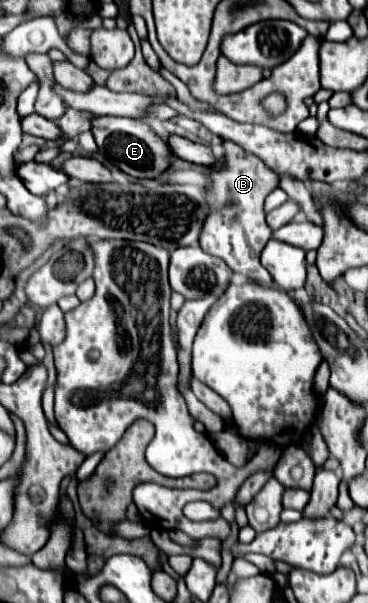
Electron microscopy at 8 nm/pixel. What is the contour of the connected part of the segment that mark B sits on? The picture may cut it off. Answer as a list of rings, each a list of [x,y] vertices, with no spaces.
[[[223,140],[223,152],[223,166],[217,170],[211,168],[207,174],[207,178],[211,180],[211,186],[207,186],[207,204],[211,204],[211,216],[207,216],[207,220],[203,222],[199,244],[207,254],[225,260],[225,264],[233,272],[239,272],[261,286],[271,286],[273,278],[261,266],[259,254],[273,234],[273,230],[265,222],[263,202],[275,190],[279,178],[275,176],[275,172],[271,172],[271,168],[267,168],[267,164],[263,164],[263,160],[251,156],[231,140]]]

